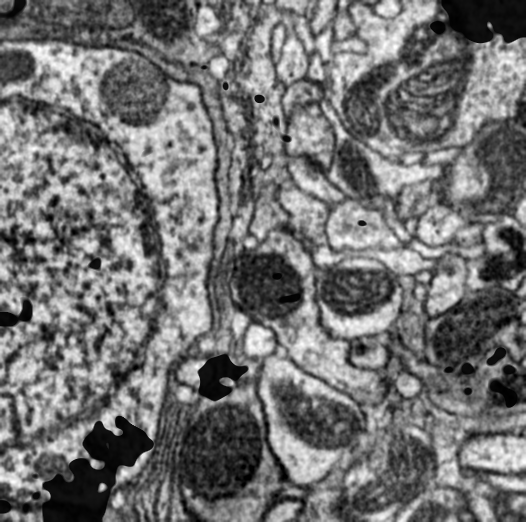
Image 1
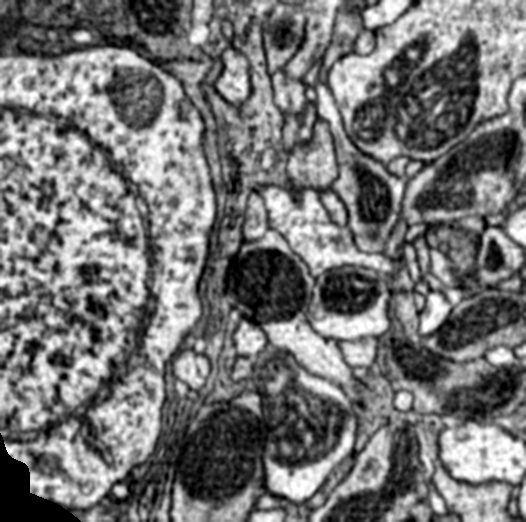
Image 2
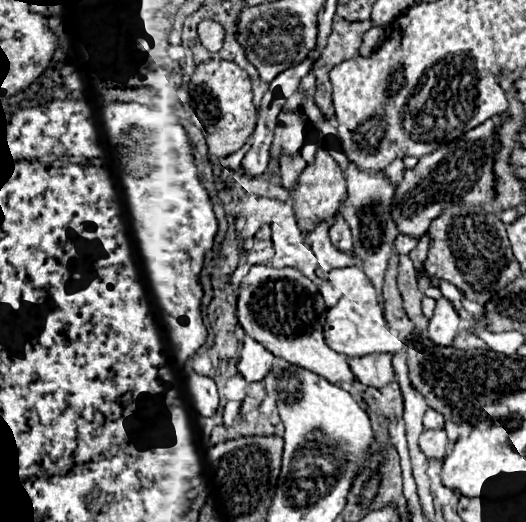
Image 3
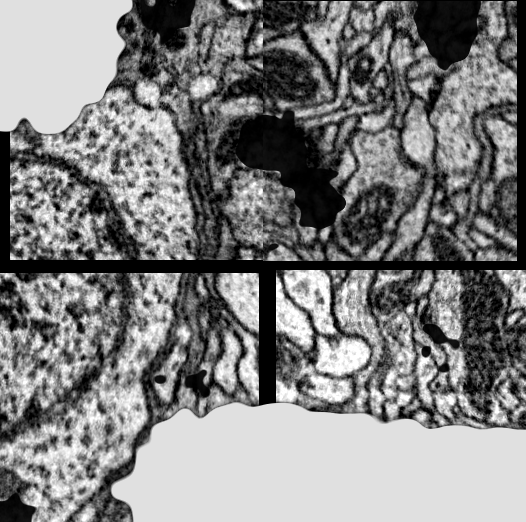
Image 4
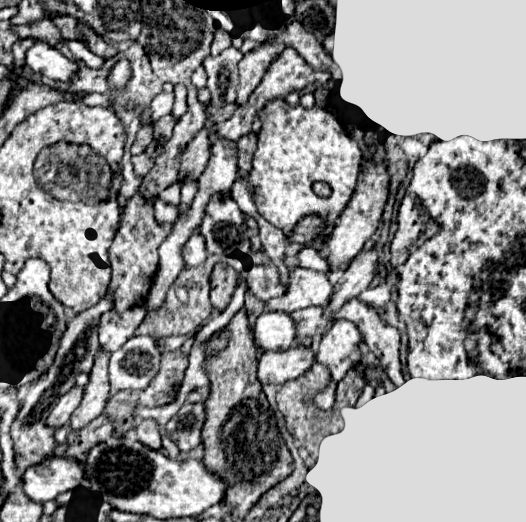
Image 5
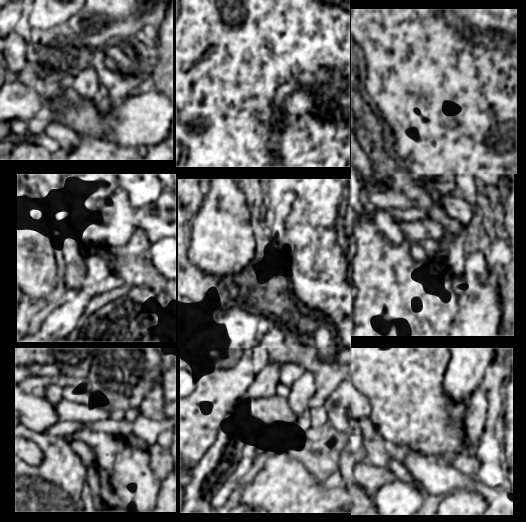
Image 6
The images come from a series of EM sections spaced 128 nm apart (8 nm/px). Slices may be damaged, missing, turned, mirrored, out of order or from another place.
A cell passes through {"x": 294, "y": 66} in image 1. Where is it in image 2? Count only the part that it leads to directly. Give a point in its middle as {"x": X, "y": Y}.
{"x": 290, "y": 96}

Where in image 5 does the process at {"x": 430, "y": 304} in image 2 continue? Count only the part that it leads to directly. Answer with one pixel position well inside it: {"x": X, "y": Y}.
{"x": 147, "y": 432}

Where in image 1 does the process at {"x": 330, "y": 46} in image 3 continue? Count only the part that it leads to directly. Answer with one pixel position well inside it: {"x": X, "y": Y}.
{"x": 344, "y": 28}

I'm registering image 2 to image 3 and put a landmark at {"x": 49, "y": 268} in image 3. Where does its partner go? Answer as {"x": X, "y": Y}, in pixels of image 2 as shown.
{"x": 4, "y": 227}

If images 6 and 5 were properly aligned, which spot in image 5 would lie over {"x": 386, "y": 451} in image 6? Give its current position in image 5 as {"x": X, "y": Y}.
{"x": 284, "y": 282}

